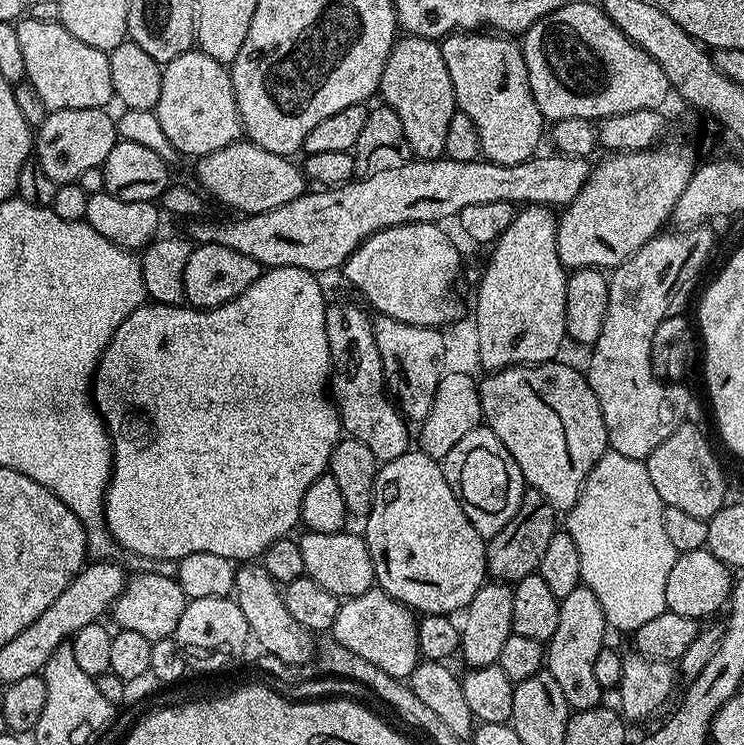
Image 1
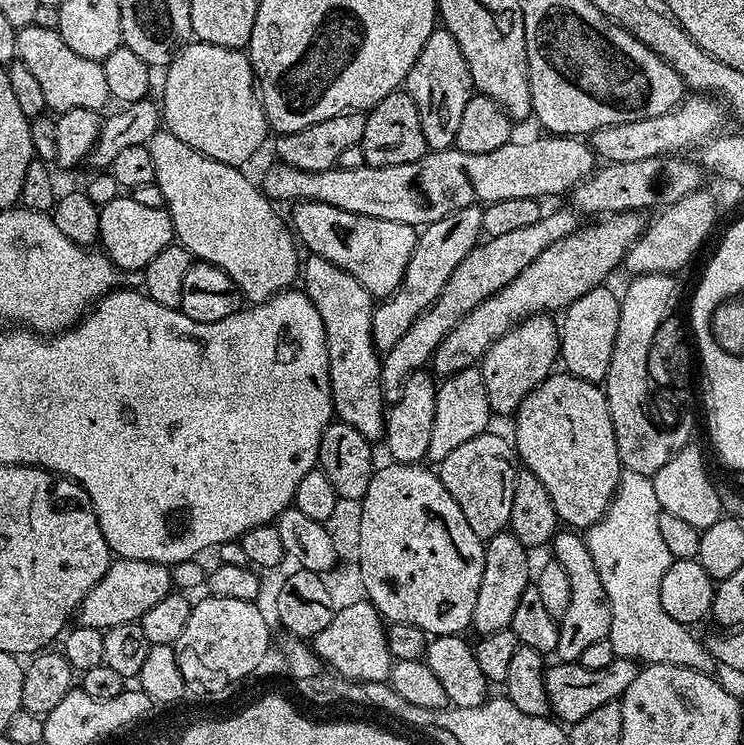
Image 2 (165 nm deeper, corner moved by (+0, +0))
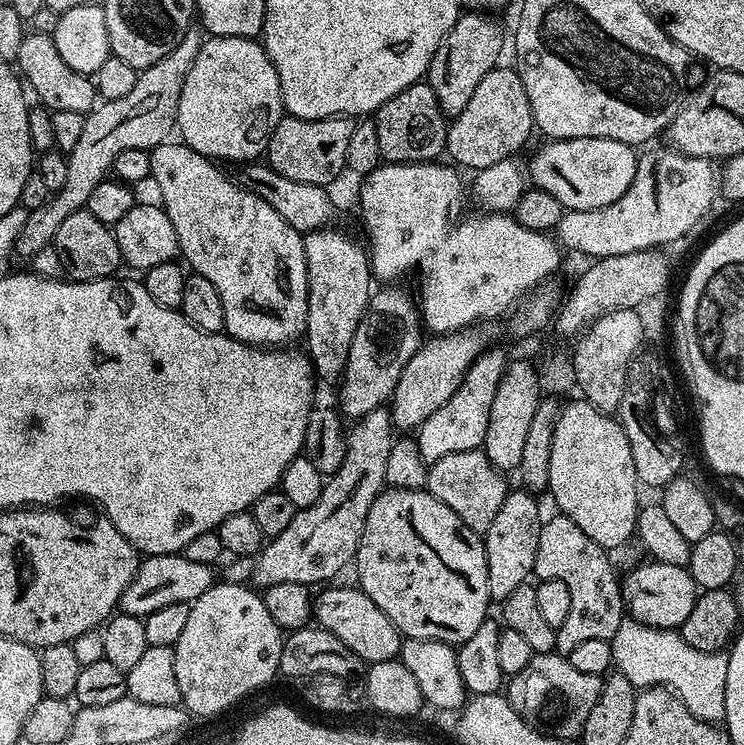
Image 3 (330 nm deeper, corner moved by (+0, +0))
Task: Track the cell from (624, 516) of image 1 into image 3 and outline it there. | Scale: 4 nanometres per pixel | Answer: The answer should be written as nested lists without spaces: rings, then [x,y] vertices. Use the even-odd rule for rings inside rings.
[[[625,618],[622,626],[618,626],[618,634],[610,641],[612,645],[612,662],[615,671],[621,672],[638,690],[646,688],[666,688],[672,695],[684,703],[686,710],[707,724],[719,725],[726,714],[726,666],[728,657],[723,651],[703,652],[694,650],[690,642],[680,637],[679,631],[671,628],[651,628],[639,624],[637,620]]]

